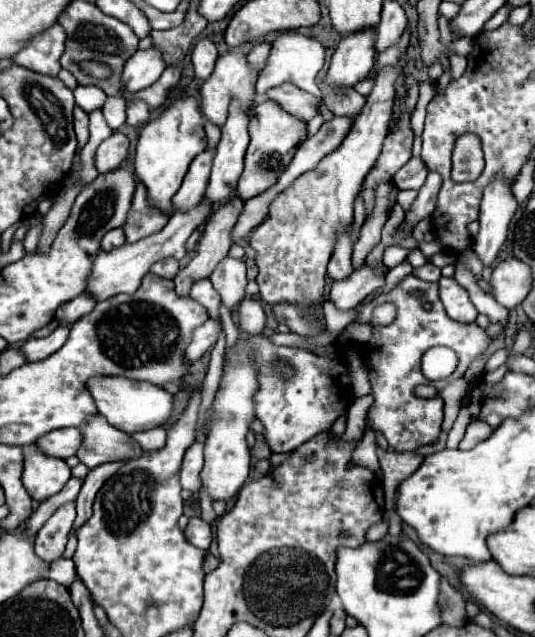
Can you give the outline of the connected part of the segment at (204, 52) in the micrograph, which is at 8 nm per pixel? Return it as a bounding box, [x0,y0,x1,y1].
[192,38,218,80]

